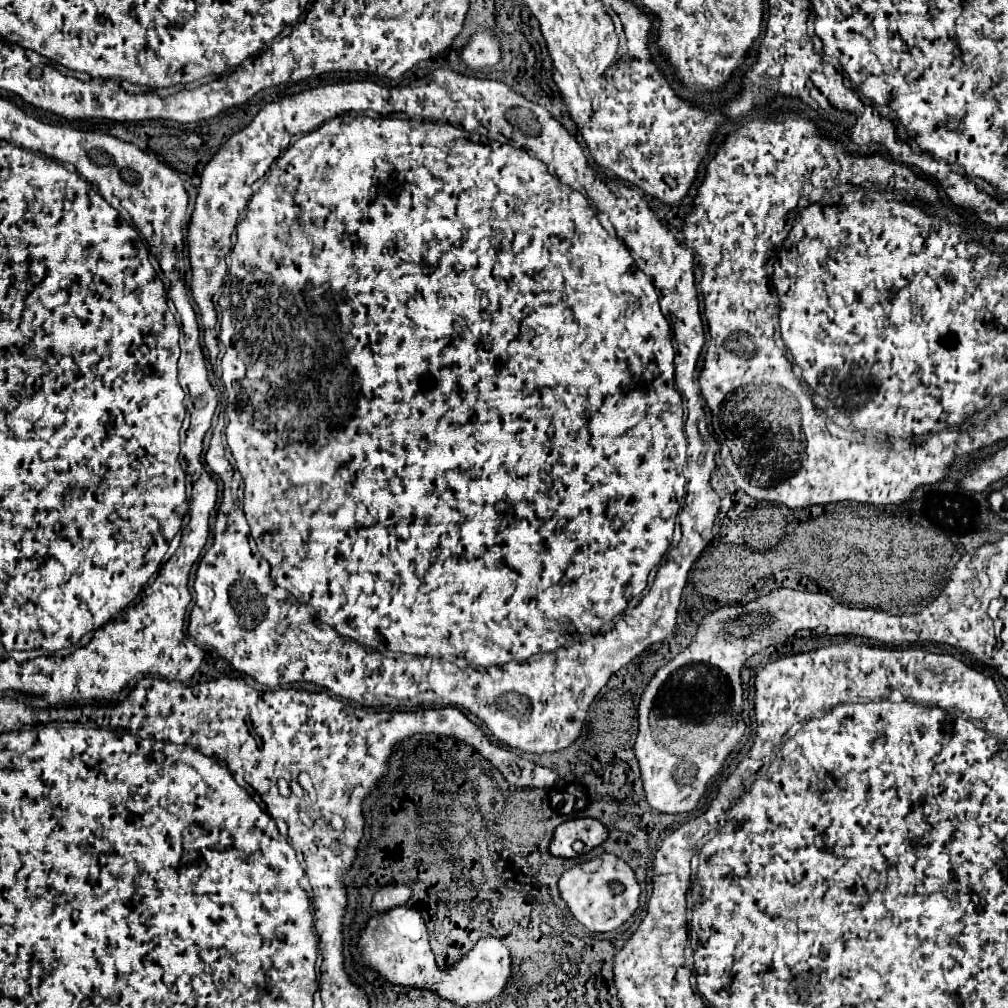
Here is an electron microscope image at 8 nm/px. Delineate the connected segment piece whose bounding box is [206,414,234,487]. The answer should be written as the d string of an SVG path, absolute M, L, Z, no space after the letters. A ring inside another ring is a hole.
M220 414L218 419L218 425L212 433L212 439L210 439L210 447L206 451L206 463L208 467L220 477L220 479L225 482L224 486L230 487L230 482L234 475L234 469L232 465L228 463L226 455L224 455L224 431L225 431L225 422L223 414Z

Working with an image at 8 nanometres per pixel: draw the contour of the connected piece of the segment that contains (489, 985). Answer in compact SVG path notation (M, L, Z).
M394 907L370 919L358 945L362 953L362 963L374 967L390 983L428 987L432 991L438 991L444 999L450 999L462 1007L470 1003L484 1003L500 995L510 977L510 953L494 937L480 939L460 963L446 971L440 971L428 945L428 929L424 925L424 919L418 911L408 907Z

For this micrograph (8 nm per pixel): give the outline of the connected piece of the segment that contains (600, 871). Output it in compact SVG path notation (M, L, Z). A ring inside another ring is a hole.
M602 853L590 861L582 861L564 871L558 879L558 891L570 913L590 931L612 931L620 927L638 907L640 885L632 869L616 855Z

